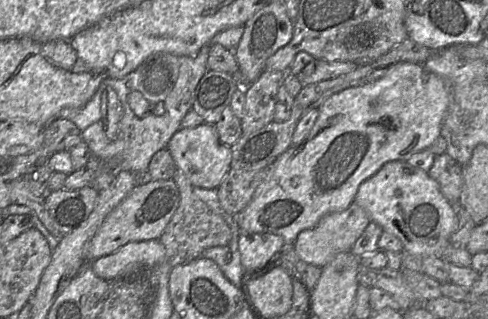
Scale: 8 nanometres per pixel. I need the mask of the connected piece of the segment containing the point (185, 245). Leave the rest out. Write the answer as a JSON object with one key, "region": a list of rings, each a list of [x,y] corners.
{"region":[[[175,169],[172,178],[178,187],[180,202],[158,240],[165,248],[169,265],[175,267],[201,258],[202,252],[207,248],[227,245],[231,239],[231,230],[220,215],[194,194],[192,183],[180,169]]]}

